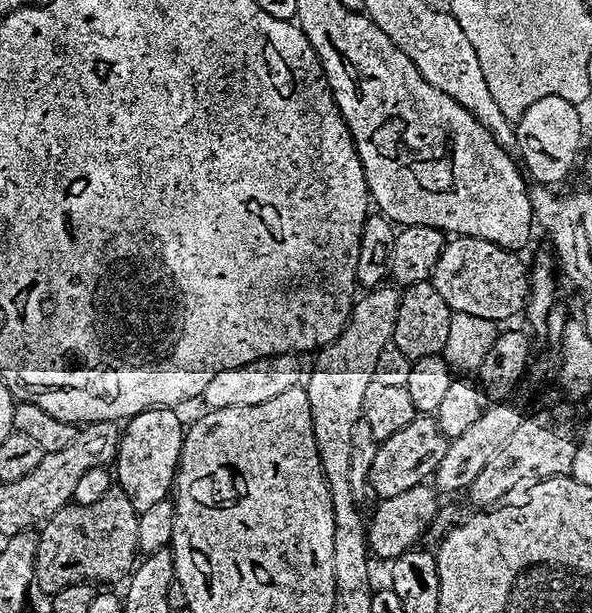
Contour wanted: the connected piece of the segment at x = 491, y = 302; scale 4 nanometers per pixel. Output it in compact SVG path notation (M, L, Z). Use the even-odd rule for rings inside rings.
M455 236L444 241L430 282L437 292L441 292L445 304L449 304L454 313L481 316L481 320L503 324L514 314L522 315L531 296L529 266L519 257L516 251L501 248L489 240Z

